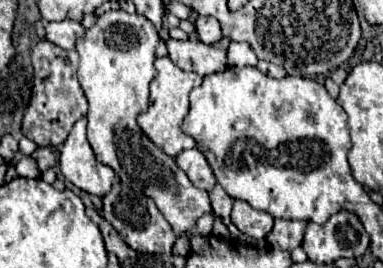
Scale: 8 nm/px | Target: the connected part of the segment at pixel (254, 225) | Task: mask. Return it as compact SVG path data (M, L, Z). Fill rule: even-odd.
M235 200L233 212L231 212L231 222L243 234L253 236L253 238L265 238L273 228L273 216L263 210L255 210L245 200Z

